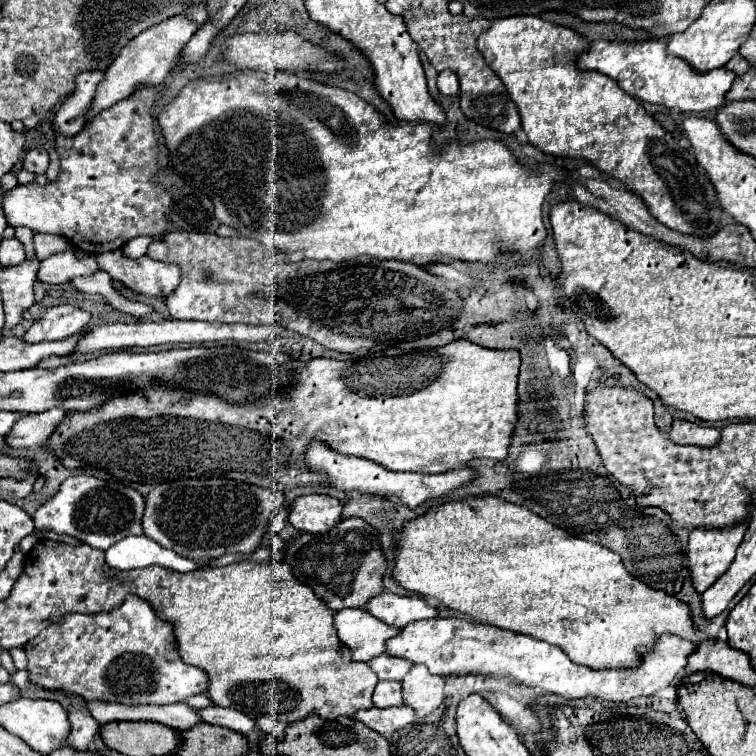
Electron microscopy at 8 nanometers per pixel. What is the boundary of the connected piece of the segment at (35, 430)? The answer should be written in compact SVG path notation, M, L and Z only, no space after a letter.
M52 408L48 412L36 412L36 414L22 414L22 418L16 420L16 426L12 426L12 432L4 436L6 446L10 448L44 446L64 416L66 412L60 408Z

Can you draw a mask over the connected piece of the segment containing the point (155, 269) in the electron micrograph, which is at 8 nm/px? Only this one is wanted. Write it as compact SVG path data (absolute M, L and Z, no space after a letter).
M114 250L114 252L100 254L98 256L98 264L100 264L100 268L110 268L112 280L120 280L128 290L132 290L136 294L150 296L150 298L170 296L176 290L176 286L180 284L180 268L176 264L158 262L158 260L152 260L148 256L132 260L132 258L124 258L120 250Z

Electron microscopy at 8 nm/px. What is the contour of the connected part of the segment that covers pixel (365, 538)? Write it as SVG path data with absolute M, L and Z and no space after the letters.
M348 518L324 534L298 534L286 542L282 560L290 564L292 574L302 584L308 584L330 610L364 608L372 596L384 590L382 576L386 572L386 560L378 544L378 534L362 518Z

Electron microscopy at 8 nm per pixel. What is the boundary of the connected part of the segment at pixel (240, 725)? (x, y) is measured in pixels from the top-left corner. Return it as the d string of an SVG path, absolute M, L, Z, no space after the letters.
M210 704L206 708L200 708L196 710L196 714L206 722L206 724L216 724L216 726L224 726L224 728L232 728L240 734L246 734L256 726L254 720L250 720L248 716L244 716L242 712L234 710L234 708L222 708L222 706L216 706L216 704Z

